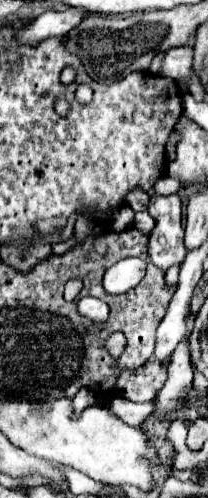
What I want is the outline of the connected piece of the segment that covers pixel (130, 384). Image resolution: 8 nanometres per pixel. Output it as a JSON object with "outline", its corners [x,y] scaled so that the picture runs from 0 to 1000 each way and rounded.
{"outline":[[[726,719],[649,747],[582,747],[572,767],[563,767],[582,795],[639,807],[726,807],[755,783],[803,763],[793,735],[803,735],[803,723],[793,731],[774,731]]]}

